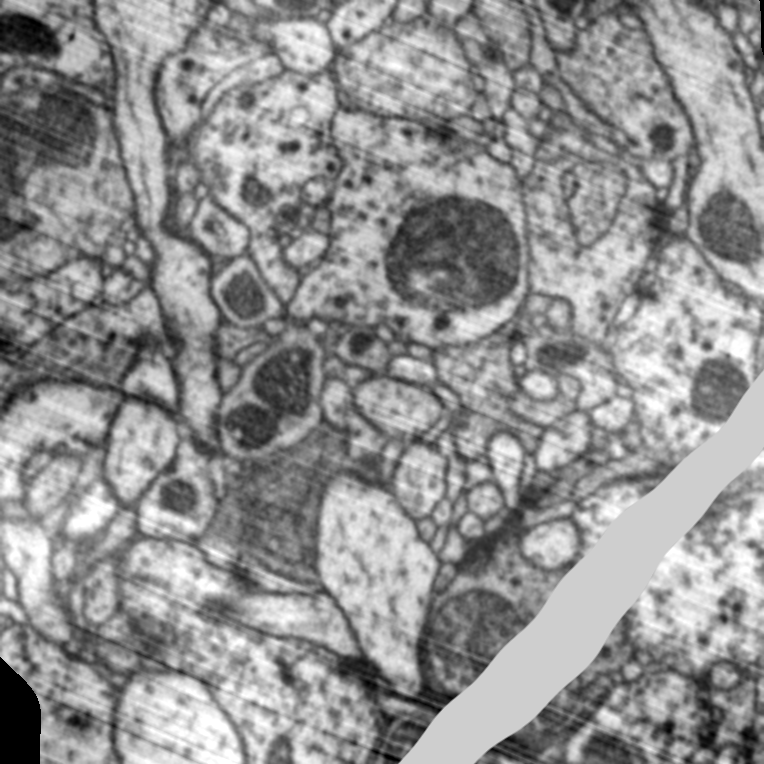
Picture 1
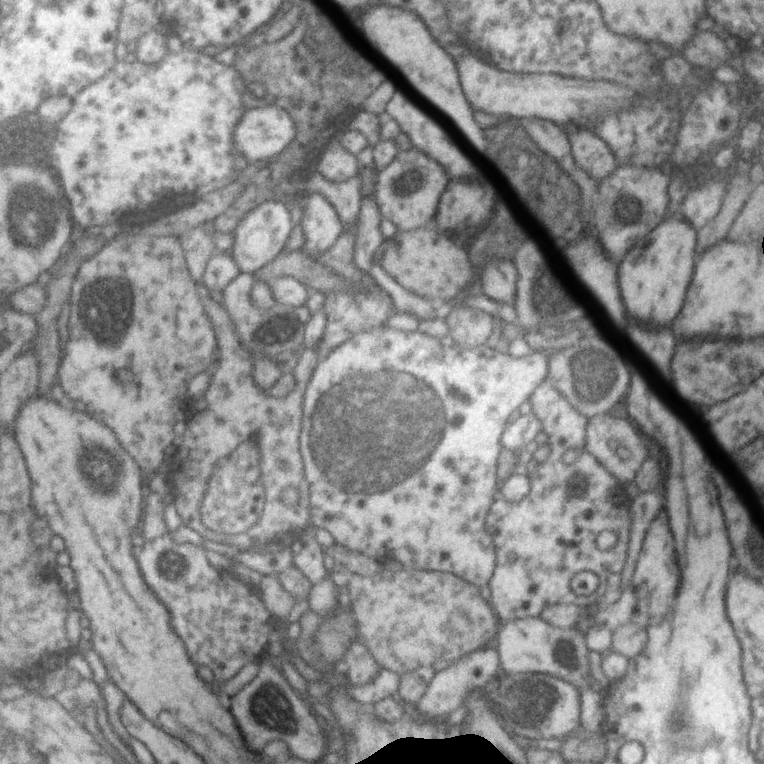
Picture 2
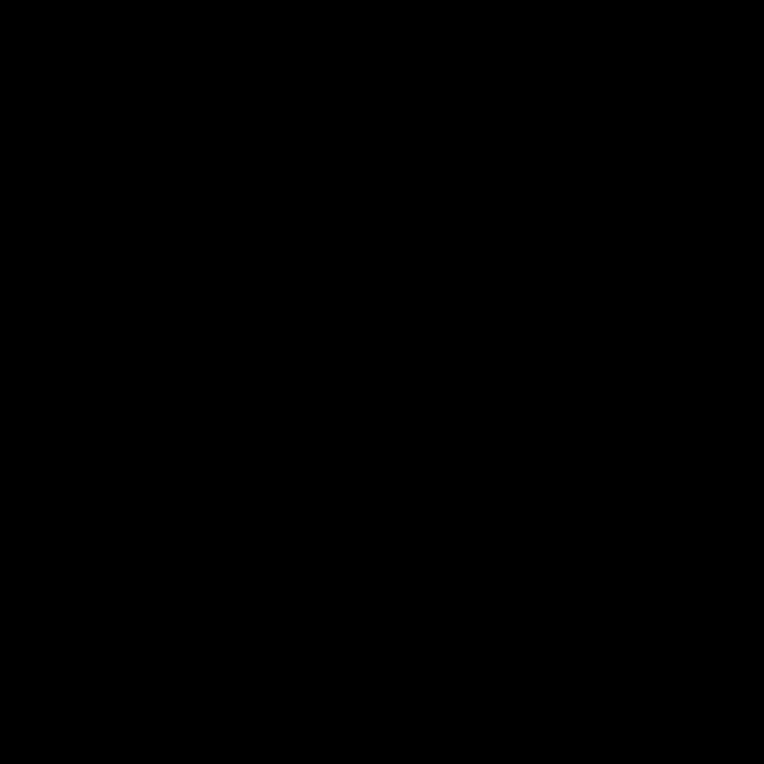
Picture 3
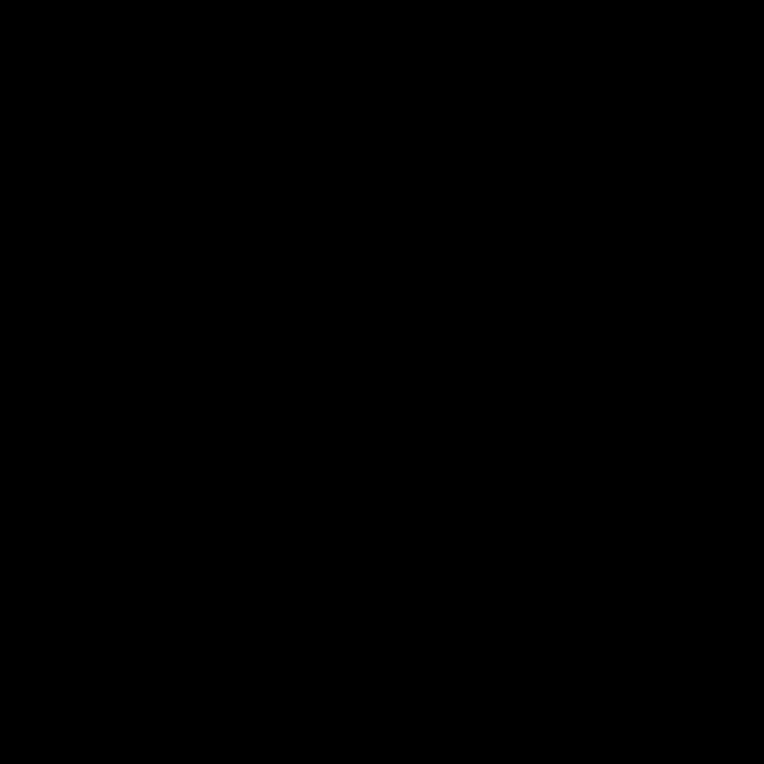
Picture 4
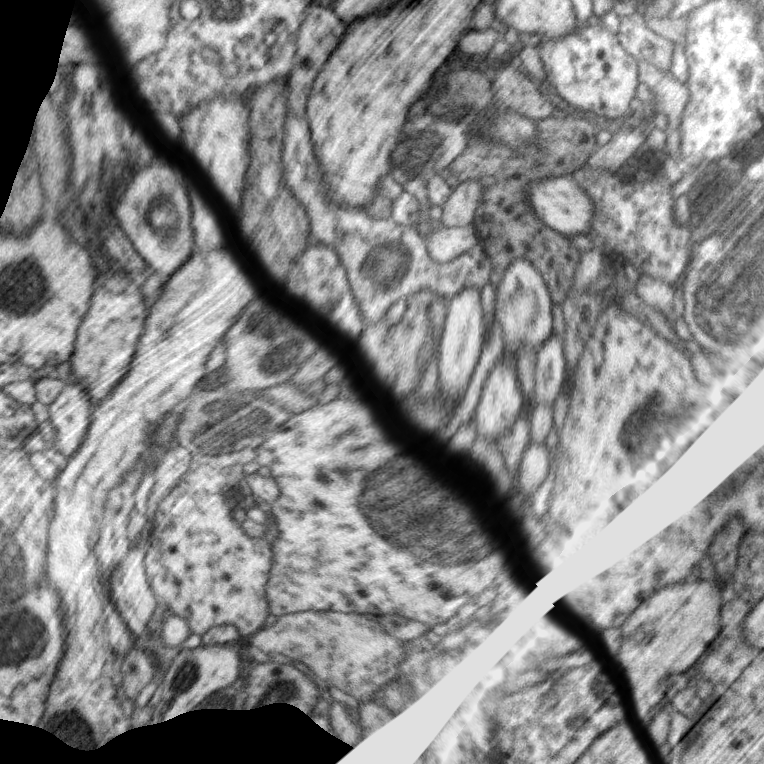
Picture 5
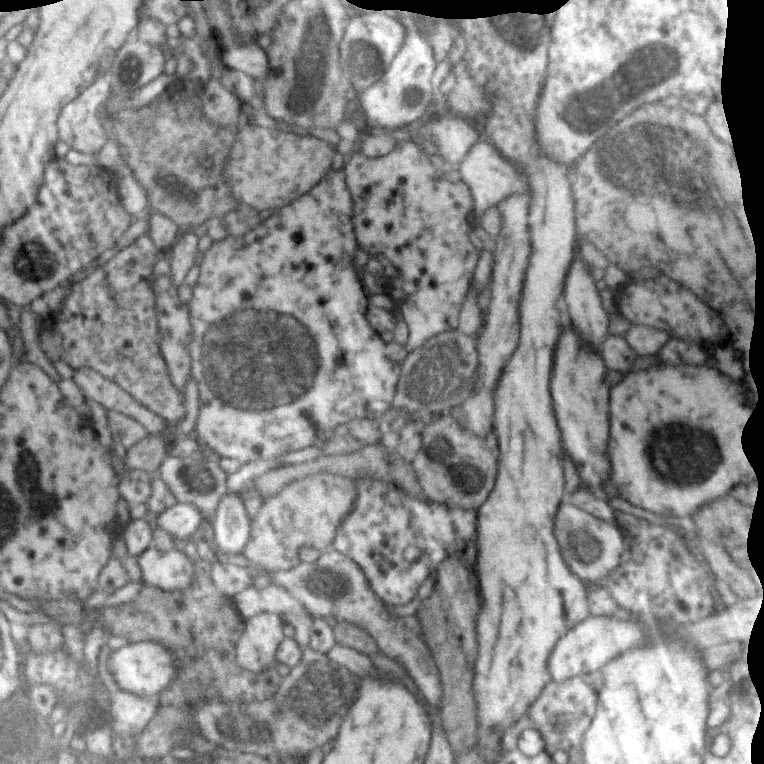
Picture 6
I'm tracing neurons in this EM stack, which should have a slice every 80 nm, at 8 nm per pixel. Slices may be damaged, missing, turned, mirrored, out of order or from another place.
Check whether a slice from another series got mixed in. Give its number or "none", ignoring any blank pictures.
none

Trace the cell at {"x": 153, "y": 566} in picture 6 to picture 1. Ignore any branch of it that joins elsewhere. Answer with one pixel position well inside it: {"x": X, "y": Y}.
{"x": 562, "y": 441}

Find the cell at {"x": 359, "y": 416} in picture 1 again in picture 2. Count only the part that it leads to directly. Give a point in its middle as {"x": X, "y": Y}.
{"x": 497, "y": 280}

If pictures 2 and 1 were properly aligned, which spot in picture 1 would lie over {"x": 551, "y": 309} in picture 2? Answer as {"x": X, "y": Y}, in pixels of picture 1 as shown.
{"x": 287, "y": 362}

